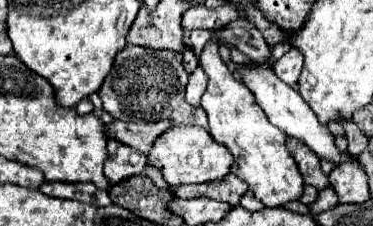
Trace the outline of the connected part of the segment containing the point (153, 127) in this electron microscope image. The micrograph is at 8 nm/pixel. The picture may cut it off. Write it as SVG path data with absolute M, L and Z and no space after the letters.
M113 121L109 125L105 125L105 135L107 139L115 139L123 145L133 147L135 151L147 153L147 149L151 149L155 137L159 137L159 133L167 131L171 125L167 125L167 121L155 121L155 123L125 123L125 121Z

